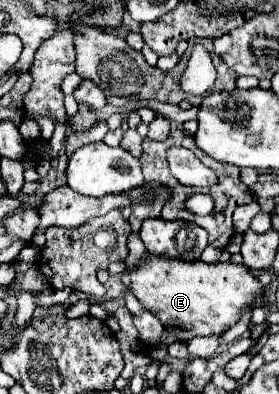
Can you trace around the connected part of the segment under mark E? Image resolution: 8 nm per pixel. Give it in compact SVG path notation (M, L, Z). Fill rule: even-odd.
M146 254L144 262L140 262L136 270L126 268L122 272L122 284L150 312L154 312L164 328L176 334L176 340L180 342L228 330L240 320L242 308L246 308L254 298L262 296L262 284L248 272L244 264L208 264L202 260L180 262L174 258L156 258L152 254Z

